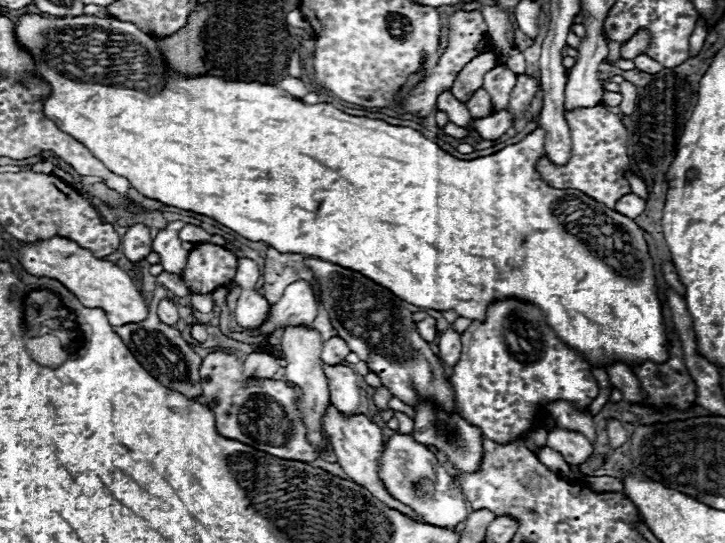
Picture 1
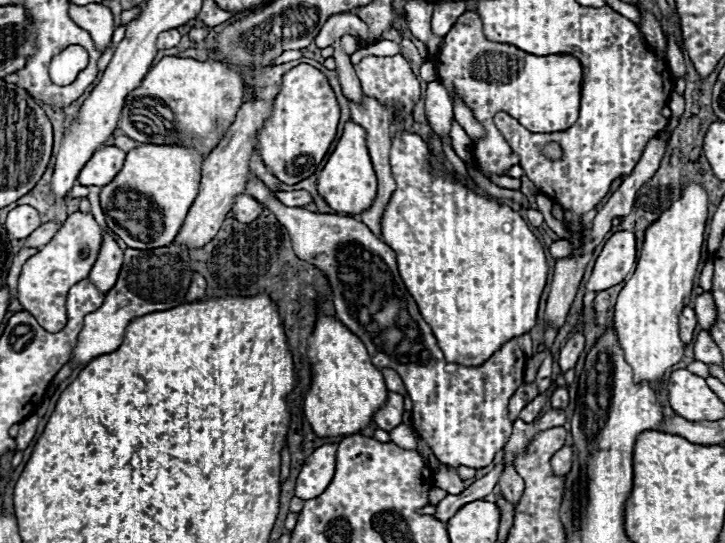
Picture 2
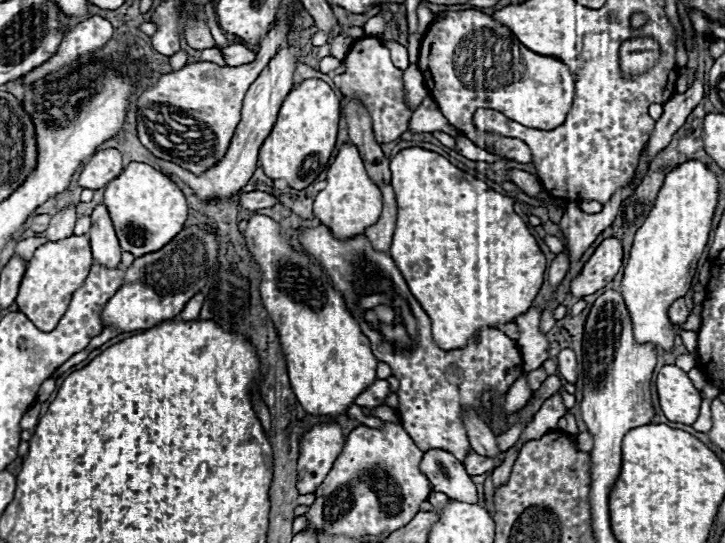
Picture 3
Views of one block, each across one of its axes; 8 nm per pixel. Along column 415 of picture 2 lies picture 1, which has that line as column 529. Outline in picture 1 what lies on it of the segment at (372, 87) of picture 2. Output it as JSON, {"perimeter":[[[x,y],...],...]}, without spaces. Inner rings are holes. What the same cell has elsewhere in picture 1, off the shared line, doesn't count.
{"perimeter":[[[518,74],[514,90],[510,92],[510,102],[508,102],[508,112],[512,114],[514,124],[520,120],[522,112],[530,106],[532,98],[538,92],[538,80],[530,74]]]}

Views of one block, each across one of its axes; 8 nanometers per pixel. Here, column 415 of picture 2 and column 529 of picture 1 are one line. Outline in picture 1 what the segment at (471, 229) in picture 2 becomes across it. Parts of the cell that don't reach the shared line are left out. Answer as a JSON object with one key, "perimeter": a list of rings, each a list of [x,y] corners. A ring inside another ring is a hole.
{"perimeter":[[[22,14],[14,24],[14,36],[18,44],[32,56],[36,64],[36,74],[46,80],[50,86],[50,96],[44,100],[44,116],[50,118],[62,132],[70,134],[74,140],[84,144],[110,172],[124,176],[134,190],[144,194],[146,198],[158,200],[166,206],[174,206],[180,210],[190,210],[208,218],[218,220],[228,226],[236,234],[254,240],[266,242],[278,252],[302,254],[308,258],[320,258],[342,268],[362,272],[366,278],[390,288],[402,300],[434,310],[456,310],[460,316],[470,320],[484,320],[486,308],[496,298],[518,296],[522,300],[530,300],[538,304],[548,314],[548,324],[554,332],[574,350],[582,352],[590,364],[610,364],[614,360],[620,362],[644,362],[654,360],[656,364],[668,358],[668,340],[662,324],[662,308],[658,300],[658,284],[654,276],[654,264],[648,256],[648,246],[644,240],[644,232],[628,218],[596,200],[590,200],[586,194],[576,192],[568,194],[568,190],[558,190],[548,186],[538,170],[538,158],[544,154],[544,136],[542,128],[536,128],[522,142],[506,146],[504,150],[474,158],[474,160],[458,160],[444,152],[438,144],[424,138],[420,132],[406,126],[392,126],[382,120],[372,120],[366,116],[350,116],[336,110],[332,104],[304,104],[302,100],[290,96],[286,90],[260,82],[244,82],[244,80],[228,80],[222,76],[180,76],[174,72],[168,62],[162,58],[156,38],[144,34],[134,22],[124,22],[118,18],[98,18],[98,16],[38,16],[38,14]],[[586,244],[614,244],[628,246],[624,252],[624,260],[616,260],[616,266],[608,266],[600,256],[596,256]]]}

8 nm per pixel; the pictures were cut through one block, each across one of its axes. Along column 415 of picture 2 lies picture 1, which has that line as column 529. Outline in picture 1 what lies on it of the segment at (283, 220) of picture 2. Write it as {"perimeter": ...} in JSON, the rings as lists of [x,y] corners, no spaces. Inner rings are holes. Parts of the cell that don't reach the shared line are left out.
{"perimeter":[[[502,298],[488,304],[484,322],[472,320],[462,332],[462,354],[450,372],[450,384],[454,386],[460,412],[470,424],[478,426],[494,442],[510,442],[524,438],[532,430],[538,412],[544,410],[544,402],[548,400],[562,398],[580,408],[588,408],[594,402],[598,396],[598,384],[590,372],[590,364],[578,364],[582,360],[582,354],[566,346],[554,334],[546,322],[546,314],[536,304],[518,298]]]}

